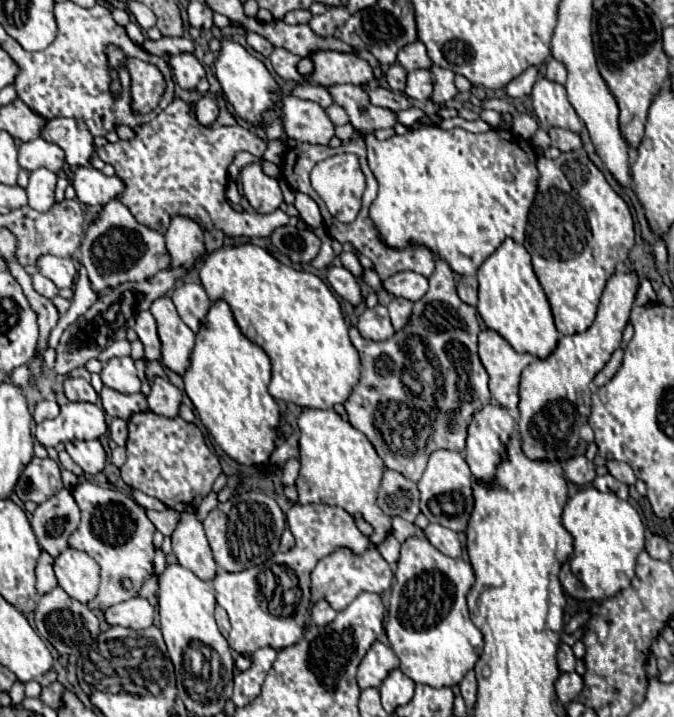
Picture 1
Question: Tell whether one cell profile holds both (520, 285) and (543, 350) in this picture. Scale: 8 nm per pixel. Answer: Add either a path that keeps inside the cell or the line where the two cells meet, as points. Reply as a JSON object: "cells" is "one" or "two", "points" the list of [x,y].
{"cells":"one","points":[[549,327]]}

